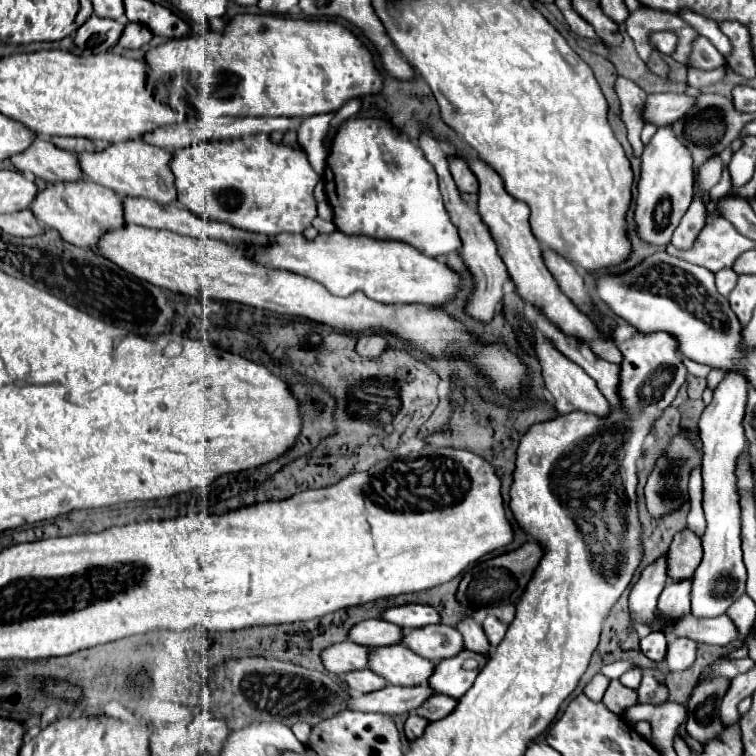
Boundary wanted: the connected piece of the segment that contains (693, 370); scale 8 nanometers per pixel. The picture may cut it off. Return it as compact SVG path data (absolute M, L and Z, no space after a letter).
M683 360L683 364L685 364L685 368L687 368L687 372L689 374L693 374L693 376L699 376L699 378L705 378L707 374L709 374L709 366L705 366L705 364L699 364L699 362L693 362L693 360Z

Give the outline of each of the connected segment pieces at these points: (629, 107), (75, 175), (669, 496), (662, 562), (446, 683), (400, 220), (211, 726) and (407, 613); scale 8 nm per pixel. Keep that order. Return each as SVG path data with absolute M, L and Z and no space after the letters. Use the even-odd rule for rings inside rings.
M617 76L615 80L615 94L621 102L621 114L623 114L623 122L629 130L629 142L635 150L635 156L639 156L643 152L643 142L639 142L639 130L645 124L641 118L641 106L647 98L647 94L631 80Z
M35 138L29 144L29 148L7 158L7 162L17 170L33 172L45 182L83 178L83 172L79 172L75 156L67 150L59 150L45 138Z
M681 428L671 438L669 446L657 458L655 468L649 474L649 480L645 484L645 502L647 502L647 510L653 520L659 520L659 518L675 512L689 498L689 492L687 492L689 474L691 474L691 470L701 466L701 454L699 454L699 448L695 446L697 438L699 438L699 428Z
M661 556L641 572L641 578L631 588L629 612L633 626L641 628L643 622L651 618L651 614L657 608L657 598L665 584L667 584L667 556Z
M463 650L457 656L439 662L429 684L439 694L461 698L473 686L477 674L483 670L487 660L489 660L489 654L475 654L475 652ZM473 664L481 664L481 666L473 666Z
M347 120L331 140L323 182L341 232L407 242L435 258L459 250L461 238L443 206L433 166L423 158L421 148L401 138L389 122Z
M213 718L209 722L203 724L203 732L201 732L201 740L207 752L217 754L223 748L223 742L229 736L229 724L227 718Z
M405 604L399 608L389 608L387 612L383 612L383 618L403 628L423 628L441 622L441 616L433 606L421 606L421 604Z

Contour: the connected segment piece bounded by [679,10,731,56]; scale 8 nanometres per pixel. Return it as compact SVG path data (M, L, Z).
M685 10L685 12L679 14L679 16L681 16L685 22L689 22L701 36L709 38L723 56L729 56L729 54L731 54L731 42L729 42L729 38L719 30L717 22L707 20L707 18L699 16L699 14L691 14L689 10Z

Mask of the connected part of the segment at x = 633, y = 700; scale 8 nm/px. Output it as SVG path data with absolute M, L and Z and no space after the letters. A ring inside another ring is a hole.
M611 680L605 696L603 696L603 704L615 712L615 714L623 714L627 708L639 704L637 700L637 690L631 690L627 686L623 686L619 680Z

